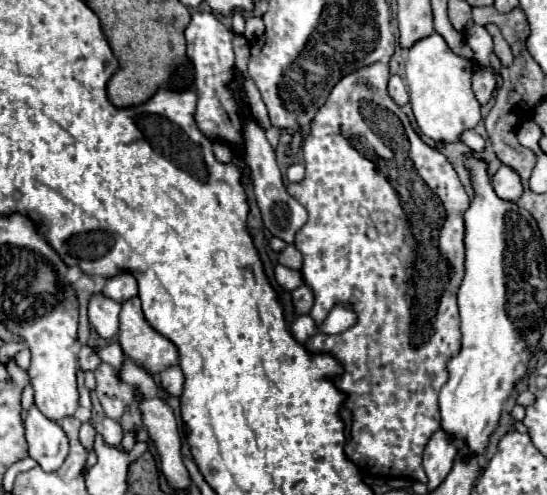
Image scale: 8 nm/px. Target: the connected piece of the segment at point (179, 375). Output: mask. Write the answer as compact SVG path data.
M173 365L173 367L167 367L165 371L159 373L159 381L161 381L161 387L173 395L173 397L179 397L181 391L183 391L183 371L179 365Z

